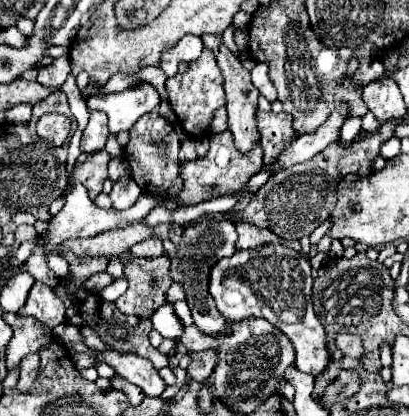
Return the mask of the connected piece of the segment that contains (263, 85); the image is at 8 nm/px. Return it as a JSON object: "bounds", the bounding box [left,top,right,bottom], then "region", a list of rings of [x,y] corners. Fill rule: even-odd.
{"bounds":[250,62,277,103],"region":[[[257,62],[250,72],[251,81],[260,94],[270,103],[277,100],[277,91],[268,77],[268,67],[265,63]]]}

